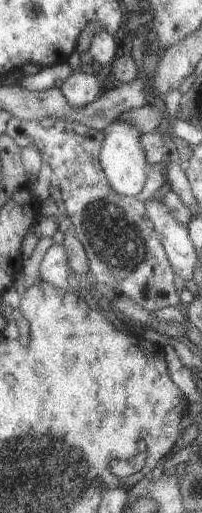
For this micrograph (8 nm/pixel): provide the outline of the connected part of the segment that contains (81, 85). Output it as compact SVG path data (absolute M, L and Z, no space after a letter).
M80 70L69 75L60 88L68 104L73 107L92 102L100 94L101 89L95 75L82 73Z

